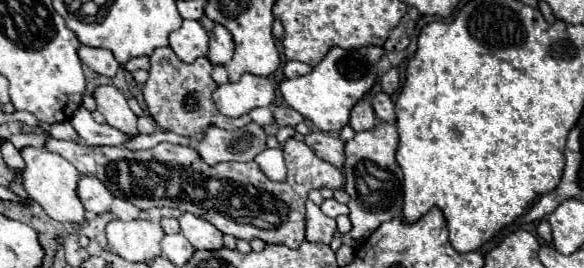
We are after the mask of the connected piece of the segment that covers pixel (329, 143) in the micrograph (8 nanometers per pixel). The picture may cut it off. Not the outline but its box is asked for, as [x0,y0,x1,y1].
[305,132,345,168]

